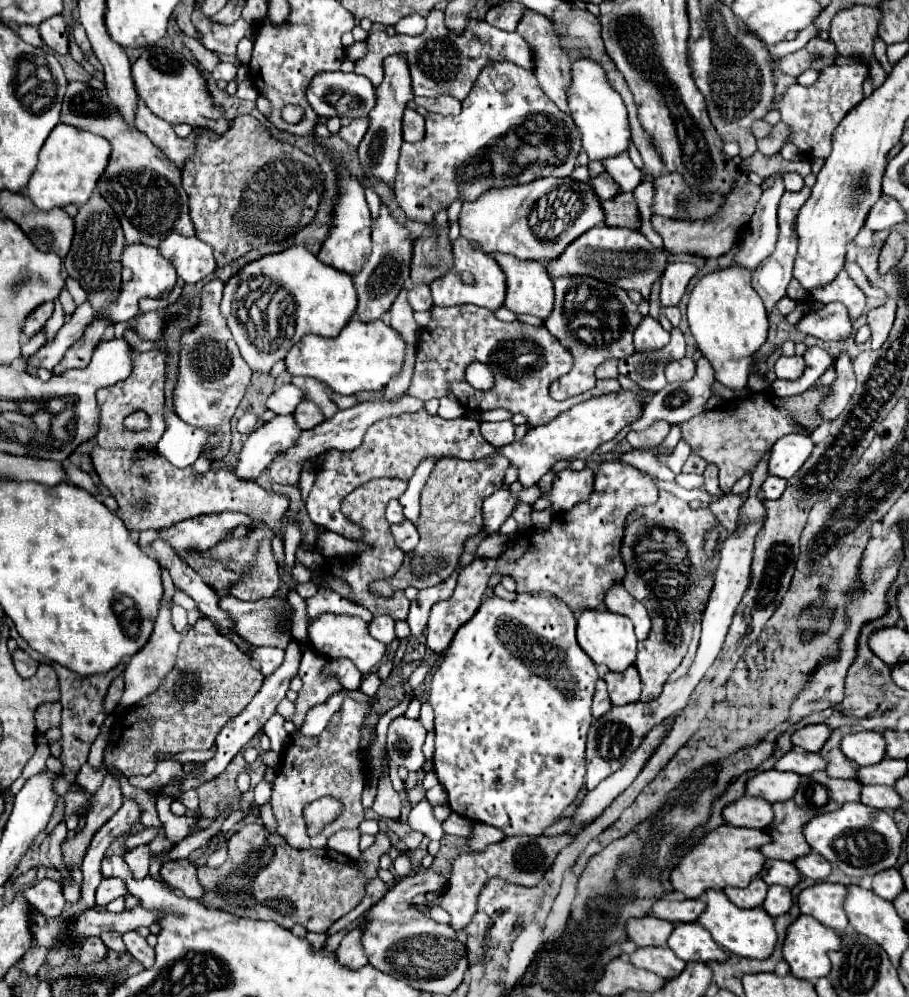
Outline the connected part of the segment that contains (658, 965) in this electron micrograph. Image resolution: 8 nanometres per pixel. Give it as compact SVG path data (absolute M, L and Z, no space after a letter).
M668 946L638 948L634 954L628 956L628 960L630 960L636 968L650 970L650 972L662 976L664 980L676 978L676 976L686 968L686 962L680 960L678 956L674 956L674 952L670 952Z

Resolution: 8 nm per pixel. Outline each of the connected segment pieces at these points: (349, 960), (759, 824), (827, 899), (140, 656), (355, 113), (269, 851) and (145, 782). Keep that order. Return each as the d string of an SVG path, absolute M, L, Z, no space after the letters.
M362 926L352 928L344 936L344 940L342 940L340 948L338 948L338 962L340 964L344 964L348 968L356 968L356 970L368 964L368 956L364 952L360 940L362 940Z
M744 796L744 798L736 800L734 804L726 806L722 816L732 826L762 830L762 828L768 828L768 824L772 824L774 810L768 800Z
M814 884L798 896L800 912L814 916L818 922L836 932L842 932L848 926L848 918L842 906L846 892L848 890L842 884Z
M174 592L172 600L168 606L160 608L160 614L156 618L156 624L154 624L154 632L150 636L150 642L130 658L130 664L126 666L126 672L124 672L124 694L116 706L116 710L120 708L126 708L126 706L134 706L138 700L146 698L150 692L154 692L158 688L158 682L170 672L170 668L174 666L174 658L176 658L176 652L178 652L178 644L180 644L180 634L174 630L172 626L172 620L170 620L170 608L172 606L182 606L184 609L198 610L196 603L190 596L186 596L186 592Z
M322 72L320 76L314 76L306 96L318 116L360 118L360 116L368 116L370 110L374 108L374 92L376 88L370 84L370 80L366 80L366 76L344 74L344 72Z
M246 824L228 840L228 860L216 870L198 870L198 880L204 886L204 902L210 908L230 912L234 916L254 920L274 920L284 928L294 924L306 926L308 932L326 932L338 918L354 910L368 880L376 878L382 854L388 854L390 840L384 832L376 834L376 842L362 852L364 862L342 856L328 848L298 850L286 844L282 836L268 834L260 824Z
M164 760L162 764L158 764L156 772L150 776L130 776L130 784L136 788L142 788L142 790L162 788L174 780L184 780L182 764L176 760Z

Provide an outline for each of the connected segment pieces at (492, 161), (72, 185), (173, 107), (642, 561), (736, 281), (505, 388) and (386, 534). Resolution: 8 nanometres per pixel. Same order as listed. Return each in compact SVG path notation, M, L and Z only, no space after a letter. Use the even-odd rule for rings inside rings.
M492 62L480 72L468 98L462 100L462 112L458 116L442 118L440 114L428 114L424 140L416 144L402 144L394 192L408 218L414 222L432 224L434 214L448 208L456 198L476 200L490 188L528 184L544 176L570 176L580 150L582 140L572 118L550 102L536 82L536 76L510 62Z
M58 124L44 142L38 158L38 166L26 186L28 198L40 210L52 210L56 206L76 204L82 206L94 192L106 164L110 160L110 142L86 130L78 130L68 124Z
M156 46L144 50L144 54L132 64L132 78L136 84L136 92L142 96L146 106L172 126L190 124L192 128L212 130L222 136L232 124L224 116L224 108L214 102L208 90L208 82L204 80L200 70L176 50Z
M664 490L660 492L656 504L638 508L628 518L622 544L622 558L626 564L624 586L646 606L650 618L654 620L650 636L644 642L638 642L638 658L634 662L642 680L642 702L650 702L662 694L662 686L688 650L694 624L688 624L686 620L698 618L698 612L710 596L718 568L718 554L714 558L706 558L702 550L706 530L714 526L720 528L720 540L724 540L728 532L722 524L718 524L708 508L692 510L684 500ZM704 568L708 568L712 576L706 576Z
M730 266L706 274L694 286L688 302L688 324L702 356L712 364L716 380L730 390L744 390L750 374L766 376L766 362L754 362L754 354L768 338L768 318L762 298L752 288L748 268Z
M462 304L452 308L434 306L430 310L430 316L432 320L428 322L428 326L424 326L420 336L416 368L408 390L410 396L420 398L422 402L428 402L432 398L442 398L446 396L448 390L452 390L464 408L466 406L472 410L504 408L510 410L512 414L516 412L524 414L530 426L542 426L578 402L584 402L598 394L620 390L618 380L598 380L590 392L584 392L564 402L556 402L550 398L548 388L554 380L570 372L572 356L558 340L554 340L554 336L550 336L550 332L544 326L534 328L522 322L502 322L494 316L494 312L476 308L472 304ZM522 354L538 354L540 358L532 366L518 366L518 358ZM474 360L486 362L492 368L496 376L496 384L492 390L480 392L466 382L464 370Z
M376 478L370 480L368 484L362 484L360 488L356 488L354 492L350 492L344 500L342 500L342 514L348 520L354 520L362 530L362 538L360 542L364 542L368 546L366 552L356 552L356 554L346 554L346 556L334 556L334 558L324 558L322 568L318 570L320 576L336 576L342 582L346 582L352 590L352 602L360 604L364 608L368 608L372 612L372 616L390 616L394 620L406 620L408 616L408 608L410 608L410 600L404 596L404 592L396 592L392 598L378 598L370 594L370 584L374 580L380 578L392 578L396 574L396 570L400 568L404 554L400 552L400 548L394 542L394 536L390 532L390 524L384 516L386 504L392 498L400 498L408 488L408 482L404 480L394 480L394 478Z

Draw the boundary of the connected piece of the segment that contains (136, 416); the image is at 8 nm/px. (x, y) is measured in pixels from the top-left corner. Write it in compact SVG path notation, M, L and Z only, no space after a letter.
M134 412L134 414L130 414L126 420L124 420L124 424L128 426L128 428L136 428L136 430L144 430L146 426L148 426L148 416L144 414L144 412Z

